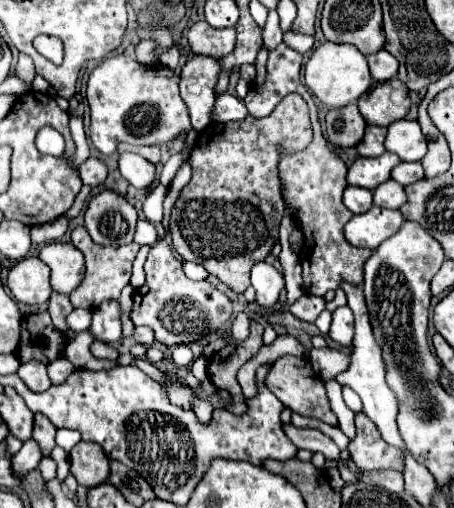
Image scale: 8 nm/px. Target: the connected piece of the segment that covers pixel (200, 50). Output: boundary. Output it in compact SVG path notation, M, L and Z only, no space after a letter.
M196 22L188 30L188 42L194 54L220 60L234 50L236 30L234 28L216 30L208 22Z

